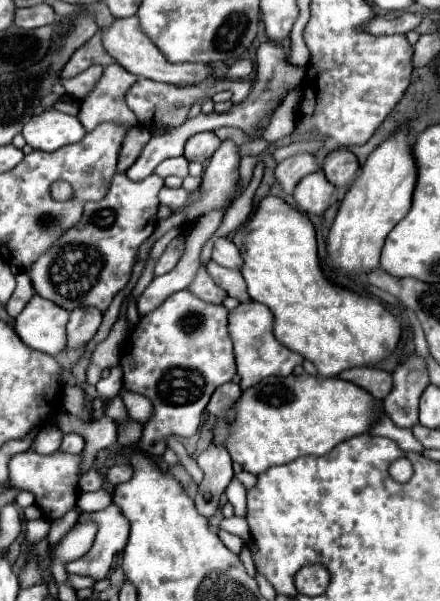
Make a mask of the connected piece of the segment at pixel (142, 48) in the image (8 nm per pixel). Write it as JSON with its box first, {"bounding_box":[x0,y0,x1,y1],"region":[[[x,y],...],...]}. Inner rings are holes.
{"bounding_box":[102,17,214,85],"region":[[[136,17],[130,19],[118,19],[112,27],[102,29],[102,41],[106,51],[132,75],[138,77],[146,77],[158,83],[168,83],[168,85],[198,85],[202,81],[206,81],[208,77],[214,75],[214,67],[206,65],[206,63],[170,63],[162,51],[146,37],[146,33],[142,33],[142,27],[138,25]]]}

